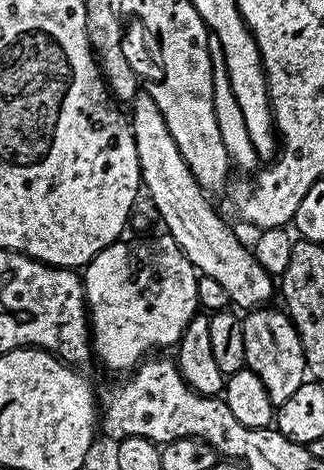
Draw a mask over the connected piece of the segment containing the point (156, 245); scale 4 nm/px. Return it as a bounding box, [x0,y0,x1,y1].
[82,233,200,373]

